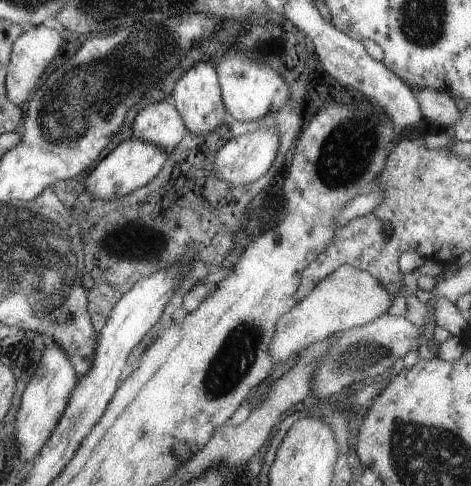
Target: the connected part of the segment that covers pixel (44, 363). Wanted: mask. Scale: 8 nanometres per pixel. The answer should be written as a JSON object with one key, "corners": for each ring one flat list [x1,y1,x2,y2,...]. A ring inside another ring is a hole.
{"corners":[[48,339,40,366,24,390,22,406,16,416,16,420,18,420,16,422,16,438,18,438,18,444,22,442,22,448,20,448,22,460,30,460,32,456,35,460,39,452,47,445,47,441,59,425,59,421,79,385,79,380,80,376,76,373,71,357,65,352,65,349,54,340]]}

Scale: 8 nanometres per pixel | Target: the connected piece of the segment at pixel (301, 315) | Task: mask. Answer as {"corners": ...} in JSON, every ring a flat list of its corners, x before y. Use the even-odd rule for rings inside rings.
{"corners":[[350,264,337,268,279,319,275,338,271,342,271,356,275,358,276,367,288,362,289,358,299,357,300,352,310,344,382,316,390,310,394,300,395,297,379,277]]}

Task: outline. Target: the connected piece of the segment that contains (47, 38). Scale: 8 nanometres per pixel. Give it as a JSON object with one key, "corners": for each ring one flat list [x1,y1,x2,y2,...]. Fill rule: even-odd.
{"corners":[[41,23,36,25,34,30,23,32,23,35,15,41,7,69,8,100,13,104,23,107,24,102,31,100,40,86,40,78,44,76,48,64,54,60,56,52,60,50,62,36,60,36,60,32,54,30,54,26,49,27,47,23]]}

